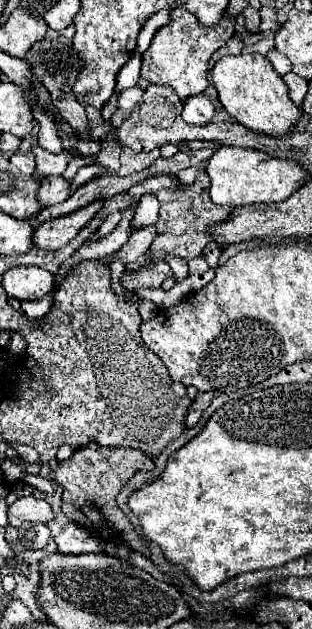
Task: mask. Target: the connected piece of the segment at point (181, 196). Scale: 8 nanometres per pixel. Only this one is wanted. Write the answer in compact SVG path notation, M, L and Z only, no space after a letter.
M204 170L198 172L198 176L196 176L196 180L192 184L186 184L186 186L182 186L178 190L160 190L160 192L156 192L156 198L160 202L160 220L158 220L158 226L156 226L158 228L158 236L154 238L154 242L150 246L150 250L154 254L152 254L152 258L148 262L162 260L164 254L170 254L170 252L174 252L174 254L178 254L178 256L182 256L186 260L192 260L192 258L200 256L202 248L208 244L208 236L204 236L204 232L208 232L208 228L212 228L212 224L224 222L232 212L232 206L212 204L210 196L208 196L208 176L206 176Z

